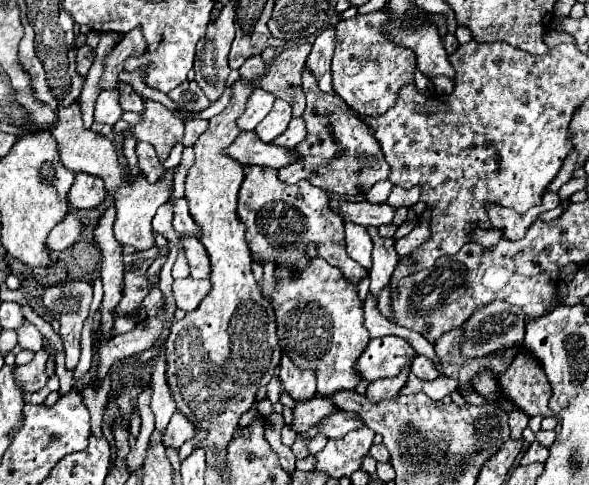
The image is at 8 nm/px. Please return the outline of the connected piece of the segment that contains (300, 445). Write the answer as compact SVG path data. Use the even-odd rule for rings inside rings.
M302 433L297 434L297 438L291 449L294 452L296 459L304 459L309 455L307 445L310 439L302 436Z

